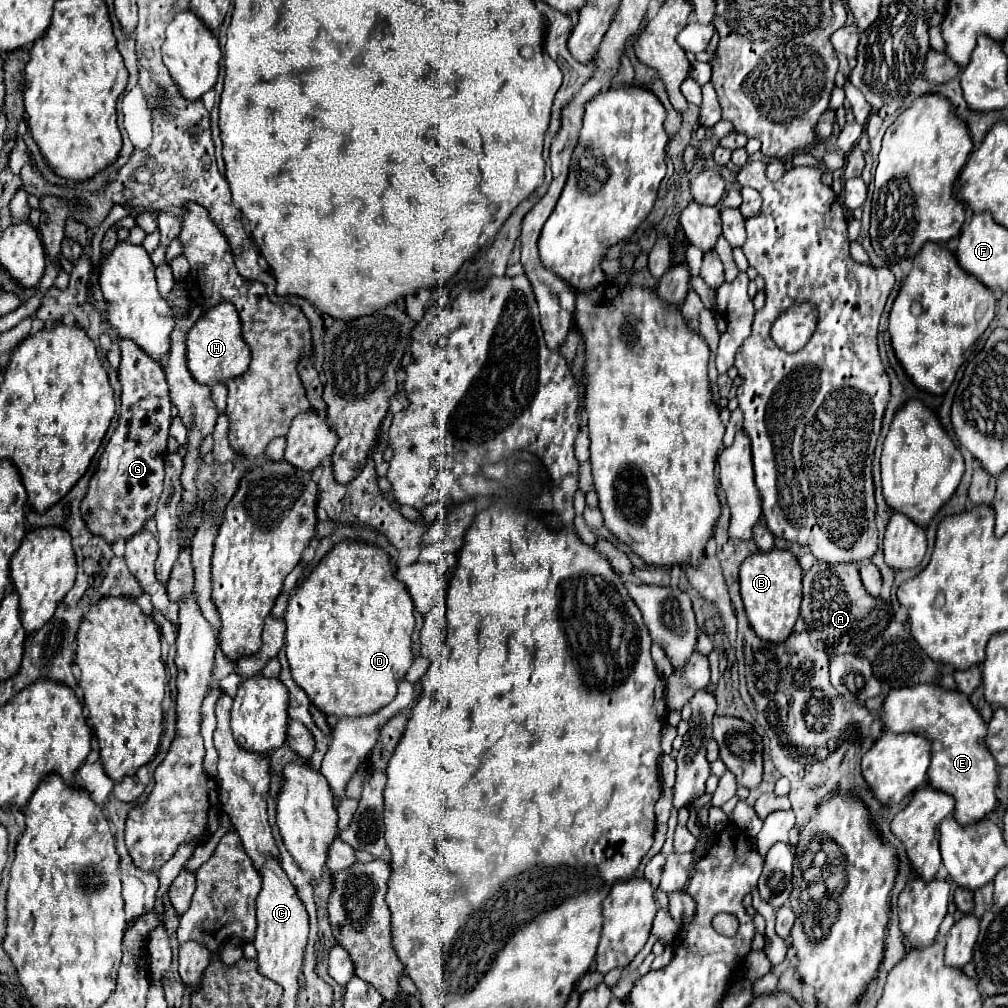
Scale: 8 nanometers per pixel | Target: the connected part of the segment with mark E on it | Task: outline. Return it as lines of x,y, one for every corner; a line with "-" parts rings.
939,684
893,688
883,700
879,720
891,732
913,732
931,742
929,784
955,798
953,816
959,824
975,824
995,808
999,768
985,748
987,726
963,692
947,690

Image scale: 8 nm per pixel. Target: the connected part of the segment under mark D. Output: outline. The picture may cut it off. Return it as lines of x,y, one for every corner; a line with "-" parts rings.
339,542
319,566
303,580
285,610
285,654
293,680
305,690
311,704
325,716
369,716
387,706
399,680
407,674
411,654
411,634
415,628
413,600
395,578
389,556
365,542

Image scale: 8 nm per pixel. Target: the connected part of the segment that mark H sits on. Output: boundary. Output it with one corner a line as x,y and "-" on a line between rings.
221,302
207,310
187,332
187,368
193,374
193,378
201,384
217,384
225,382
229,378
241,376
249,368
249,348
241,338
241,320
237,316
237,310
229,302

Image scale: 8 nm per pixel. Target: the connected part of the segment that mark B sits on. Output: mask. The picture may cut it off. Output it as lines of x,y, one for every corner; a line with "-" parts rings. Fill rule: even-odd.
773,548
769,552
757,552
743,560
741,568
741,598
745,604
747,620
763,640
785,642
793,632
793,626
799,618
801,606
801,580
803,570
797,558
789,550

